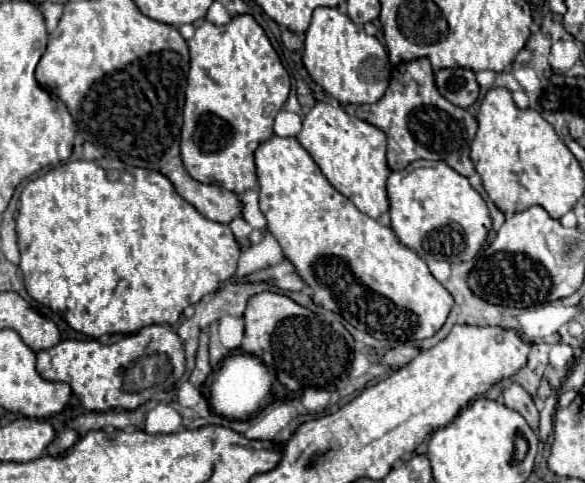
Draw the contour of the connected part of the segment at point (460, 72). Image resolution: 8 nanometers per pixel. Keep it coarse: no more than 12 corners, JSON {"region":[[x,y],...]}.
{"region":[[469,68],[435,72],[439,92],[455,106],[469,108],[479,98]]}

